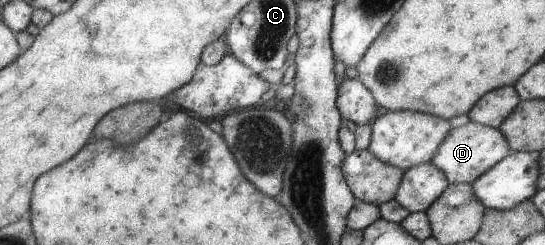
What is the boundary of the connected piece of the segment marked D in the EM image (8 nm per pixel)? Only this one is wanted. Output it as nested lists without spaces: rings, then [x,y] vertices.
[[[469,121],[464,126],[453,128],[449,132],[437,155],[432,159],[432,164],[448,177],[450,185],[462,183],[473,185],[482,175],[485,175],[485,172],[512,153],[508,138],[500,129]]]

